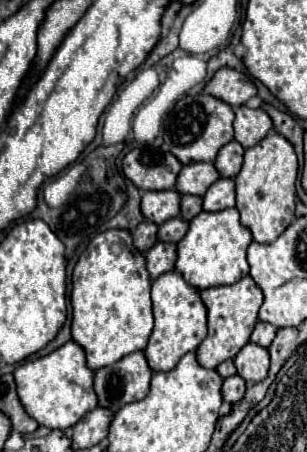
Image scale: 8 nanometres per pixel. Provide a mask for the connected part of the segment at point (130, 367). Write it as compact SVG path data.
M133 352L107 368L99 368L93 376L97 404L117 412L129 402L143 400L143 396L147 396L151 376L153 372L147 366L143 352Z

